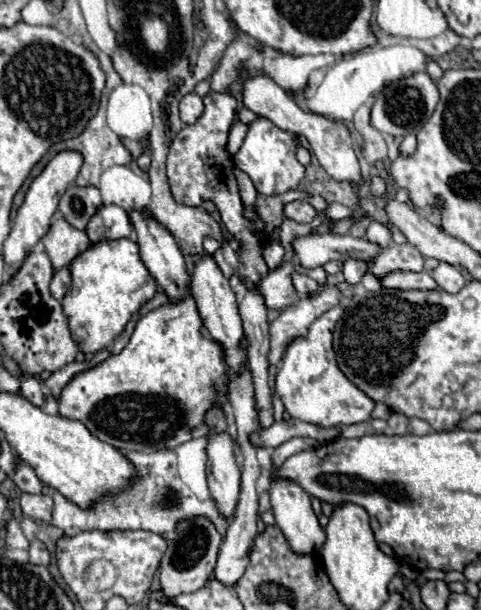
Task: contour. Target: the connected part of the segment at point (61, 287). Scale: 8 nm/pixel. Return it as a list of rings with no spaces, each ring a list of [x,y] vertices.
[[[68,267],[56,271],[56,273],[54,273],[54,279],[52,279],[52,283],[50,283],[50,293],[52,293],[52,297],[56,297],[56,301],[62,301],[62,297],[64,297],[66,291],[70,289],[70,283],[72,283],[72,279],[70,279]]]

